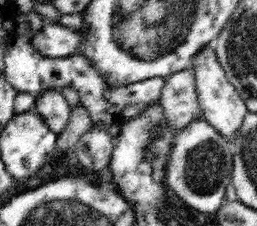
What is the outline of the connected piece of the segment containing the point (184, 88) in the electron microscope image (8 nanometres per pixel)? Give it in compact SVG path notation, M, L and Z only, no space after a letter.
M192 67L173 73L164 79L165 84L156 105L161 107L165 121L162 127L177 132L202 116L195 87L195 73Z

